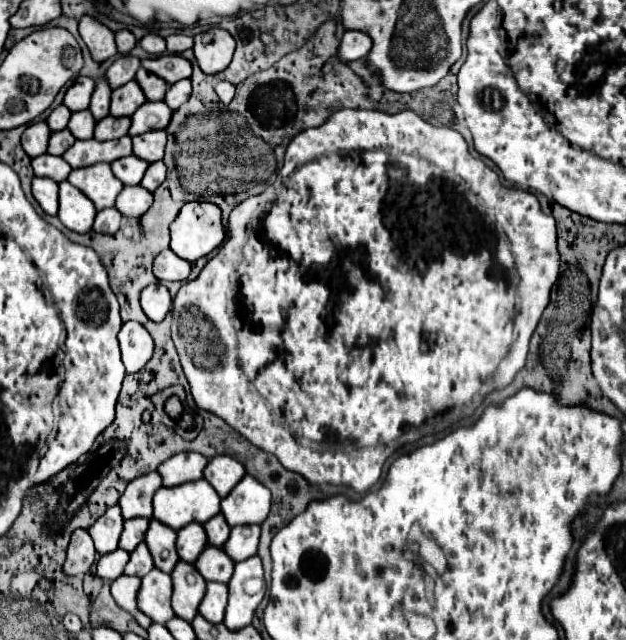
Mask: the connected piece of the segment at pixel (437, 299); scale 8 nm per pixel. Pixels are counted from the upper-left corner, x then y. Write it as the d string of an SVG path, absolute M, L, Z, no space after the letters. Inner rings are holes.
M339 109L331 113L323 125L305 129L299 135L295 135L295 139L291 139L285 151L285 163L279 169L277 179L261 195L245 199L229 213L225 243L205 263L199 277L195 281L183 283L177 297L173 299L171 337L177 347L183 373L189 381L191 395L199 409L221 417L231 429L243 435L249 443L253 443L265 453L275 455L287 471L303 475L311 485L321 485L321 483L335 487L345 485L363 495L371 485L379 481L381 467L389 457L389 449L393 453L401 445L399 443L401 437L405 441L409 437L411 443L417 441L419 437L423 437L423 433L421 431L417 433L415 429L427 423L431 417L435 417L435 421L431 423L433 427L427 429L427 433L447 429L455 421L471 417L473 411L485 399L484 395L503 389L513 381L515 375L526 364L533 331L545 307L549 305L547 299L551 297L551 287L559 279L559 265L561 259L557 251L555 219L541 211L541 205L535 195L523 189L503 187L497 173L491 167L487 167L481 159L475 159L469 153L465 139L457 131L449 127L435 127L425 119L421 119L415 111L399 111L395 115L389 115L381 111ZM223 307L233 307L231 325L227 325L227 321L215 323L215 329L219 333L217 339L223 341L225 345L223 349L227 351L225 355L219 355L219 351L217 355L211 355L211 345L209 345L211 315L223 315ZM231 329L247 333L247 351L243 347L239 351L237 333L233 347ZM299 439L311 439L317 445L301 447Z

